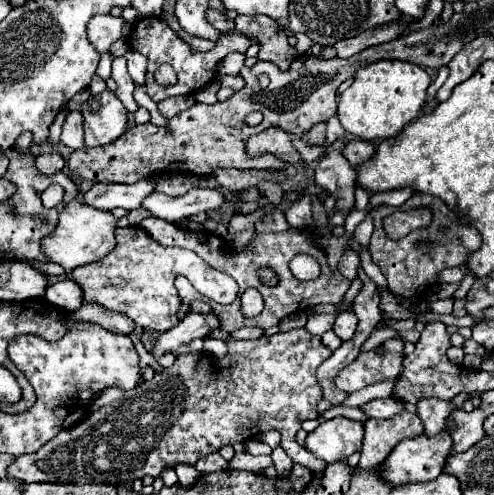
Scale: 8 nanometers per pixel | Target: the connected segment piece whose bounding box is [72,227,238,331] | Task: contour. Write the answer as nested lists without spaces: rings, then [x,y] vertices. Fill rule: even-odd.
[[[140,227],[116,229],[116,247],[104,259],[76,267],[72,279],[82,289],[84,303],[102,305],[108,311],[120,311],[128,315],[136,325],[154,331],[168,331],[176,327],[180,299],[174,287],[174,279],[184,275],[204,296],[220,304],[230,304],[238,295],[238,285],[228,275],[214,271],[196,253],[188,249],[168,249],[158,245]]]

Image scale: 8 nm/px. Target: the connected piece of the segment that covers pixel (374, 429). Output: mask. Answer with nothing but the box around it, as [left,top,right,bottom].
[358,411,424,471]

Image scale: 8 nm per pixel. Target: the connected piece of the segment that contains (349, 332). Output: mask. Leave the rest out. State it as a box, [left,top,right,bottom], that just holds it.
[334,309,358,341]

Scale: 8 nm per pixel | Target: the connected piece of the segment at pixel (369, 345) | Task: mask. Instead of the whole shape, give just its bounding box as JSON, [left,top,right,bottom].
[362,329,398,351]

